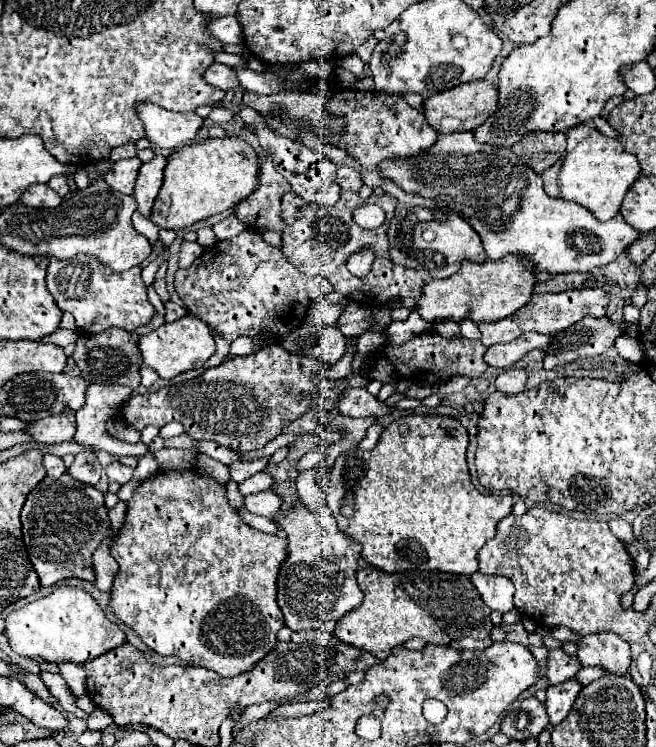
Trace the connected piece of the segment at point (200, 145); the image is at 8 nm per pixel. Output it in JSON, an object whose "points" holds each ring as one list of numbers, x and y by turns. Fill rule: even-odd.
{"points":[[209,138,183,146,171,154,161,192,151,210,151,222,159,228,179,230,209,216,235,208,257,186,257,154,241,138]]}

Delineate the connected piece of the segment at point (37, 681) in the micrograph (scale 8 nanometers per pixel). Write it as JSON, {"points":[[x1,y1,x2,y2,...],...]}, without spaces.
{"points":[[26,672,24,676,22,674,16,673,16,677,20,680,28,689,37,694,41,699,43,699,49,705,52,705,55,698,48,691,43,681,38,675]]}

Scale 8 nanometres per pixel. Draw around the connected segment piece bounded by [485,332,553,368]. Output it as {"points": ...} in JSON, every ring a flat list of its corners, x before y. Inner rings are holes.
{"points":[[527,332,521,338,509,342,509,344,493,344,485,354,485,362,491,368,509,368,519,358,523,358,523,354,527,354,533,348,541,348,541,350,551,354,551,350,553,350,551,348,551,338,543,336,543,334]]}

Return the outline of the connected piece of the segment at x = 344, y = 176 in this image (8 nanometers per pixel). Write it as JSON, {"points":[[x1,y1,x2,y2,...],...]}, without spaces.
{"points":[[341,166,337,170,337,182,343,190,353,190,353,192,357,192,363,186,359,172,355,172,353,168,347,168,347,166]]}

